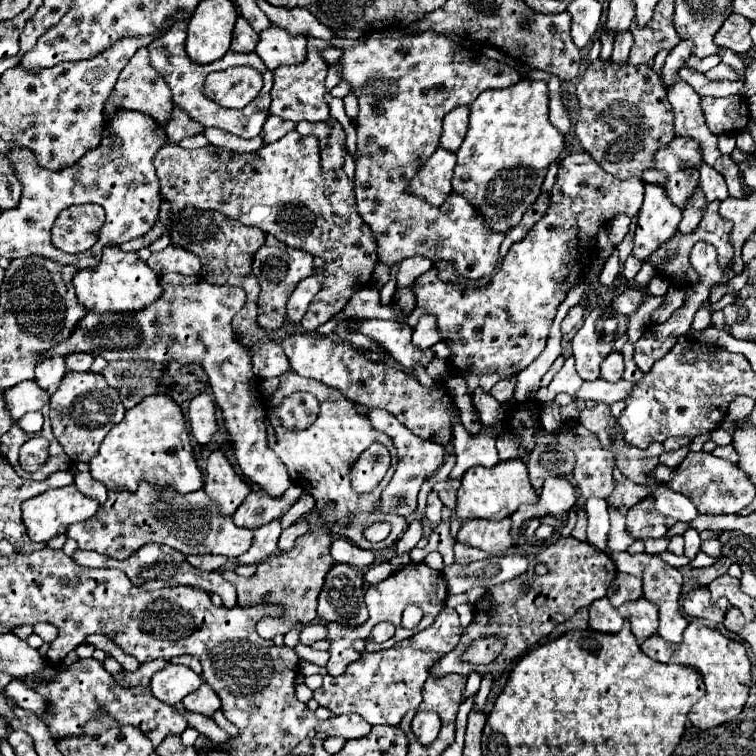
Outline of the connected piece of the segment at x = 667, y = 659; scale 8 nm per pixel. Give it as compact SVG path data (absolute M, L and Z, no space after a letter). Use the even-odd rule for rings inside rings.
M691 622L685 630L685 642L669 644L661 640L659 636L651 636L649 640L643 642L641 650L657 662L691 666L703 676L707 692L689 712L689 722L697 730L709 730L709 728L721 726L725 722L735 720L741 714L751 688L751 662L747 658L747 650L743 644L721 636L719 630L699 628L697 622Z

